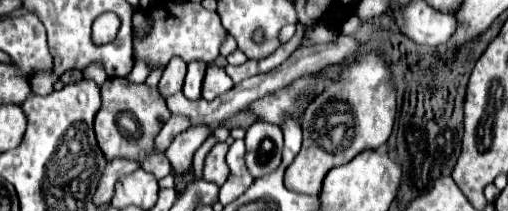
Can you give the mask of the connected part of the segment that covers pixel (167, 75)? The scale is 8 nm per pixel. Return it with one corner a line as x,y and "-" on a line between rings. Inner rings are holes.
173,57
167,63
167,67
163,71
163,77
159,81
159,91
161,91
163,97
169,97
169,95
181,91
183,79
185,79
185,69
187,69
187,63
179,57

